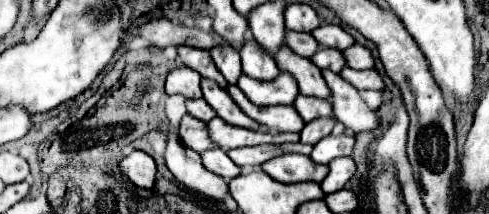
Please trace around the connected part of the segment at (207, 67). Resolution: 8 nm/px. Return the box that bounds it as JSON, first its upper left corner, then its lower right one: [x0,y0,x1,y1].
[178,46,228,88]

